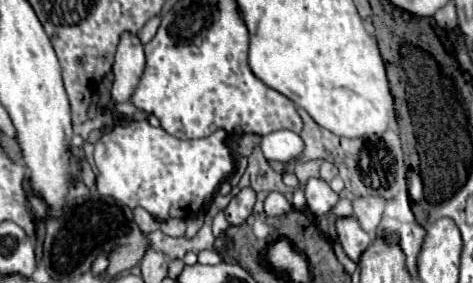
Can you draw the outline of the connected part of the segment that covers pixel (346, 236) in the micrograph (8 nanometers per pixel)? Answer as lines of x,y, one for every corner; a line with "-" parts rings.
354,215
338,219
336,221
336,231
338,231
338,239
340,239
340,245
342,245
344,253
354,263
360,263
362,253
370,245
370,235
366,231
362,231
362,227
358,225
358,219

